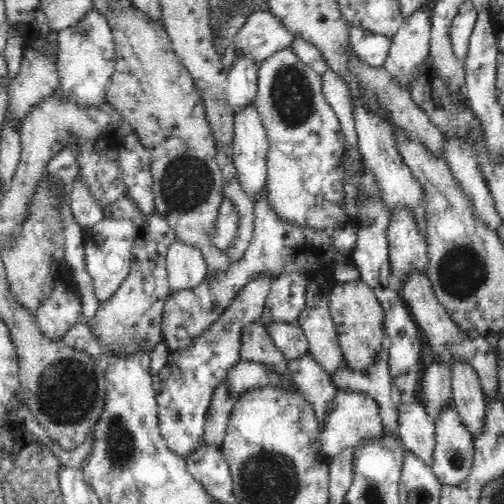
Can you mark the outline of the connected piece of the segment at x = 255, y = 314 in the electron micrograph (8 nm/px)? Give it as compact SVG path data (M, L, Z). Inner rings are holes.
M270 275L250 279L226 310L190 346L171 351L168 364L154 377L160 434L168 447L184 459L204 442L206 413L214 389L227 378L234 364L241 361L242 328L261 320L273 281Z

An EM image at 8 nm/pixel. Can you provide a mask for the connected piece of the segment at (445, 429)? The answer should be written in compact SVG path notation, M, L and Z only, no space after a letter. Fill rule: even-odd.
M454 404L448 405L435 418L435 447L431 460L432 472L442 485L454 488L467 479L473 466L475 453L475 440L468 427L464 425L460 413Z

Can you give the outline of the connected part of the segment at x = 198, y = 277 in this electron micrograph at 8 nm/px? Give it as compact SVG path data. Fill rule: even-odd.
M180 239L173 240L168 247L166 268L172 291L193 289L207 278L208 267L201 251Z

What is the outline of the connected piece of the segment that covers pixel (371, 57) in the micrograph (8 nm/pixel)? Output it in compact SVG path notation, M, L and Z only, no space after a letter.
M350 26L349 33L351 48L360 60L372 67L383 66L388 58L390 37L355 26Z

